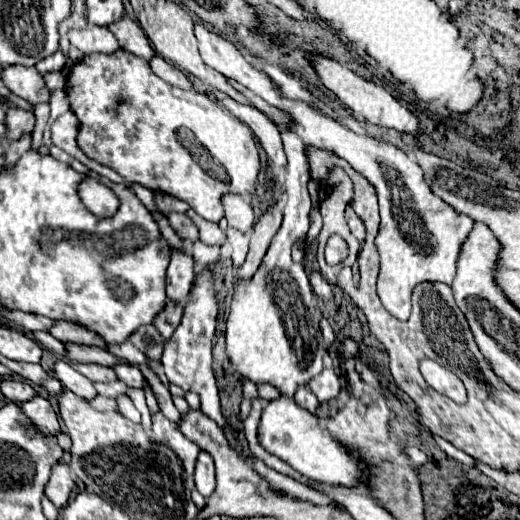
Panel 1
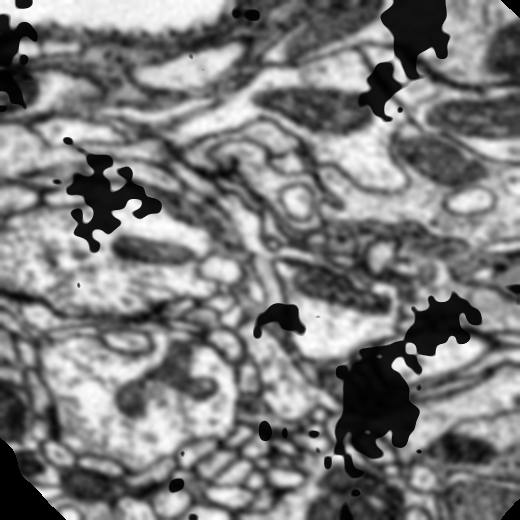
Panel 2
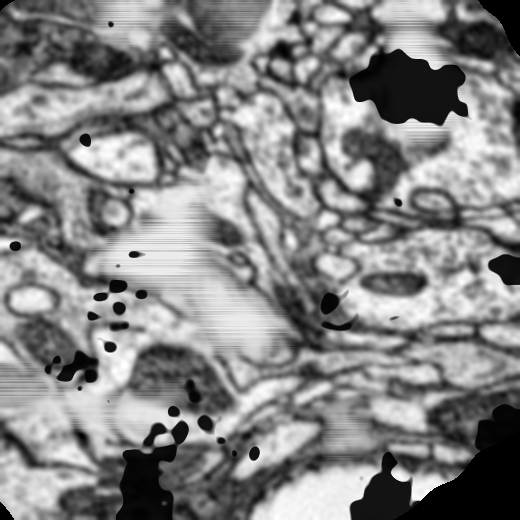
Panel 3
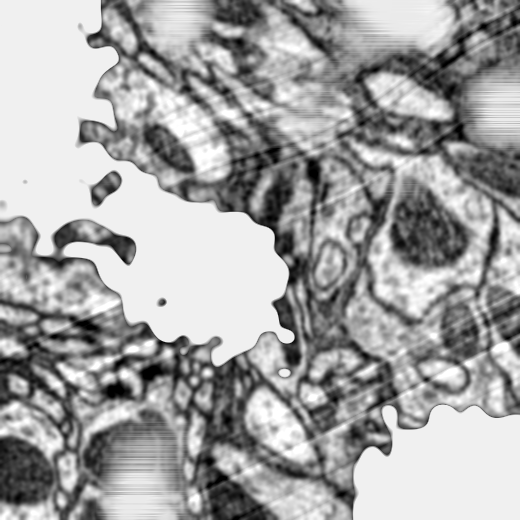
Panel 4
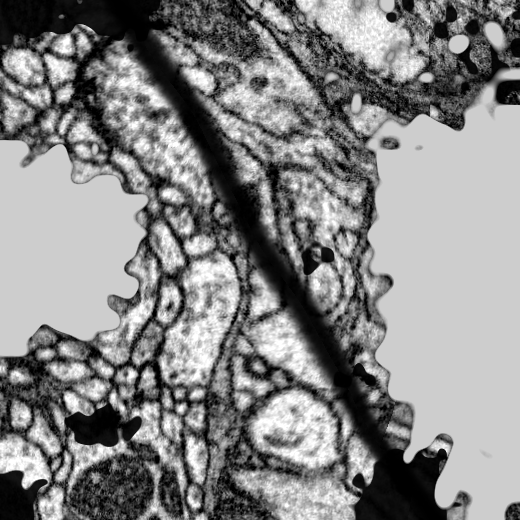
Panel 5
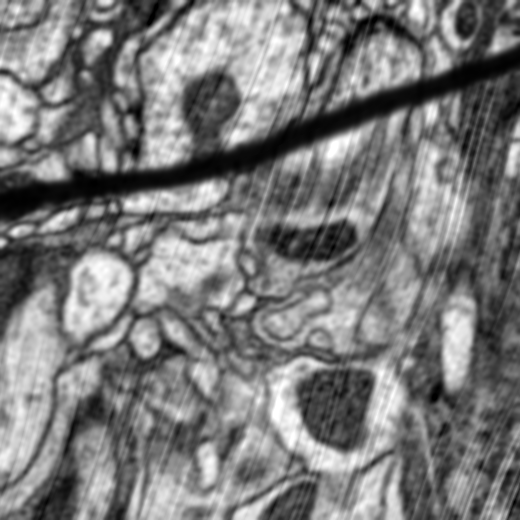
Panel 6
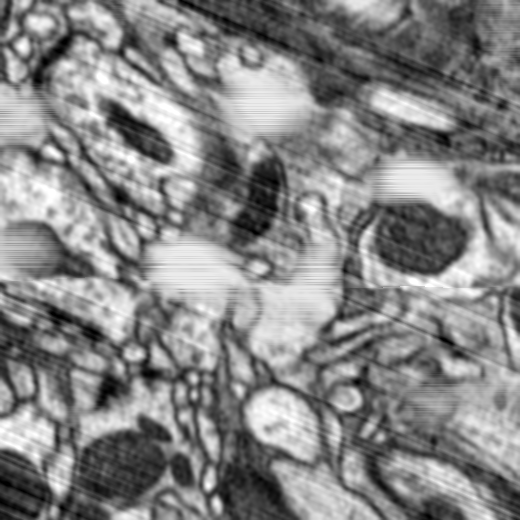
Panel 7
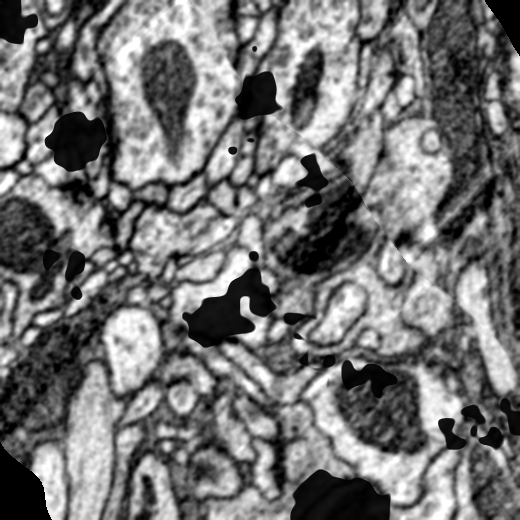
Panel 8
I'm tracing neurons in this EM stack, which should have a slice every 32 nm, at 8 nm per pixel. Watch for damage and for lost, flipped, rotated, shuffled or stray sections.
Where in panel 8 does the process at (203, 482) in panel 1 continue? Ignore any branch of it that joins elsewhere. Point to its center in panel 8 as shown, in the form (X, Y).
(89, 288)

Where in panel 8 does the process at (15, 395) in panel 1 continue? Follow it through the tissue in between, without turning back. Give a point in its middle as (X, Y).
(40, 99)

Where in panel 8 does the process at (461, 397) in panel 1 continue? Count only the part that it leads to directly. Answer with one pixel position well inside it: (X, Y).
(263, 477)

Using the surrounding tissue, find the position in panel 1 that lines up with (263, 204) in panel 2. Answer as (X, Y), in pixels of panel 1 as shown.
(316, 224)

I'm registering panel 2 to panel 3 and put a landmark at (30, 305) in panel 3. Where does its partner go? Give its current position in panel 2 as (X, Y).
(468, 194)

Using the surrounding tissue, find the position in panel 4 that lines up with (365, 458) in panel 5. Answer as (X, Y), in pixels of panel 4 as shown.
(333, 452)

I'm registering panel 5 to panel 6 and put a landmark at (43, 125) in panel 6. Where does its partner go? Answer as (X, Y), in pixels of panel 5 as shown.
(44, 438)

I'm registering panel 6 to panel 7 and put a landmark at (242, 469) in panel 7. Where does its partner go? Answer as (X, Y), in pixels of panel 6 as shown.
(39, 256)

